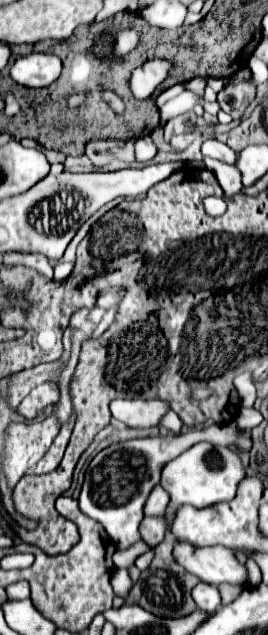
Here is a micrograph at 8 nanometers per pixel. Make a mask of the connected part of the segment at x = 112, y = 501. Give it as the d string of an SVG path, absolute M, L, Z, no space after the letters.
M235 421L222 423L222 427L218 423L214 423L212 427L206 427L206 429L184 429L180 435L172 435L172 437L156 435L156 437L128 439L128 441L112 443L110 447L102 449L90 461L90 465L86 469L84 483L82 483L80 497L78 497L80 509L88 517L102 523L102 527L106 529L110 539L116 543L116 547L120 547L120 549L130 547L132 543L136 543L140 539L138 525L144 519L142 509L144 509L144 503L146 503L150 491L160 481L162 467L168 461L172 461L176 455L186 451L188 447L196 445L198 441L210 441L214 445L224 445L224 447L236 445L240 451L250 451L252 447L252 439L244 435Z

